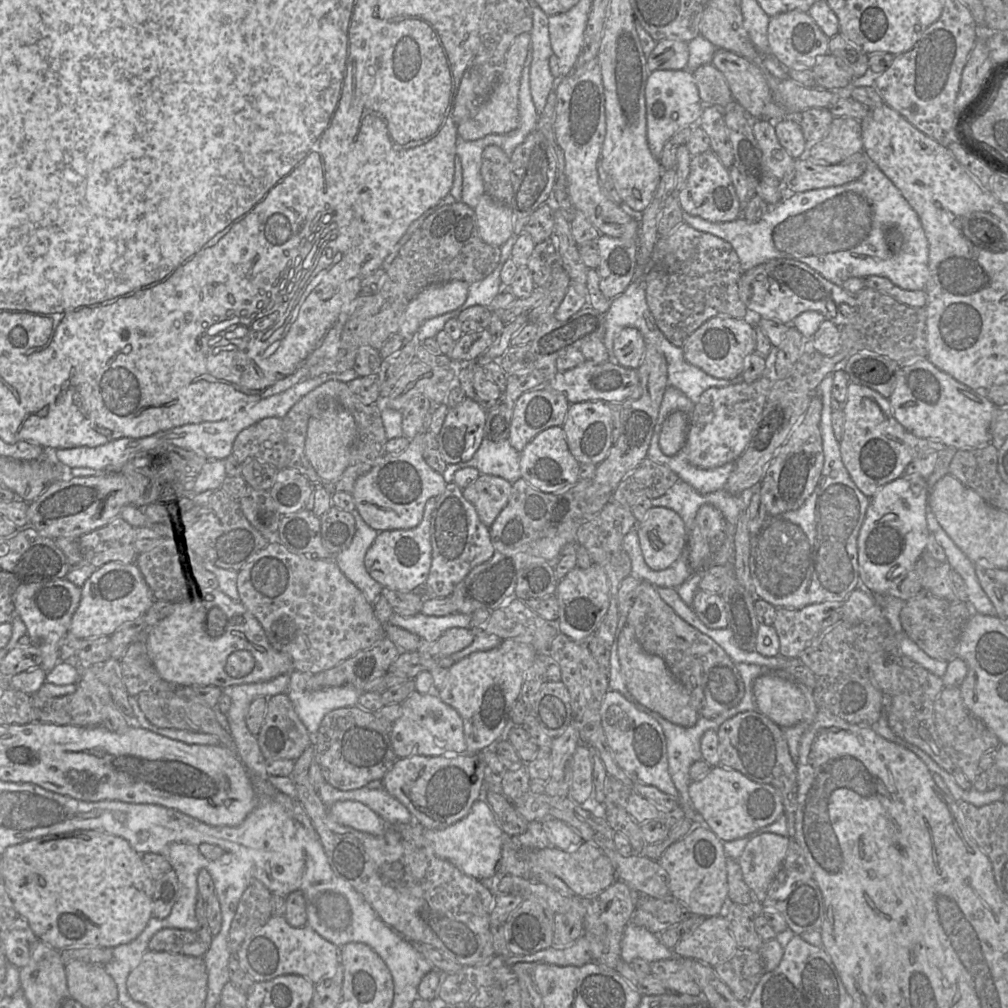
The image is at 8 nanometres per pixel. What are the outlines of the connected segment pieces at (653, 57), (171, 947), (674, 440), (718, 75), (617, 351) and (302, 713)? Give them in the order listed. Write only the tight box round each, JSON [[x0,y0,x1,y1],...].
[[647,40,689,72],[149,928,207,957],[660,411,690,455],[692,64,733,107],[613,327,646,369],[285,670,360,736]]

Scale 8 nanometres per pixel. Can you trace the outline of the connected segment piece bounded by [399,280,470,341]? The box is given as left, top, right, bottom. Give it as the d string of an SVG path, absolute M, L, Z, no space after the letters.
M454 280L425 288L408 305L400 321L401 336L411 340L425 321L459 309L467 299L469 285Z

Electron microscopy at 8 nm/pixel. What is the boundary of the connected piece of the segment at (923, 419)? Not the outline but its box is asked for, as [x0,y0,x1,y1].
[888,358,996,450]

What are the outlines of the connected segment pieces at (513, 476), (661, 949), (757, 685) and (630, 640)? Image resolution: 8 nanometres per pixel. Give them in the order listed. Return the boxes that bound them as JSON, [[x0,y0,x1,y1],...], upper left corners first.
[[442,438,522,483],[620,922,674,963],[752,675,805,727],[617,624,699,727]]

